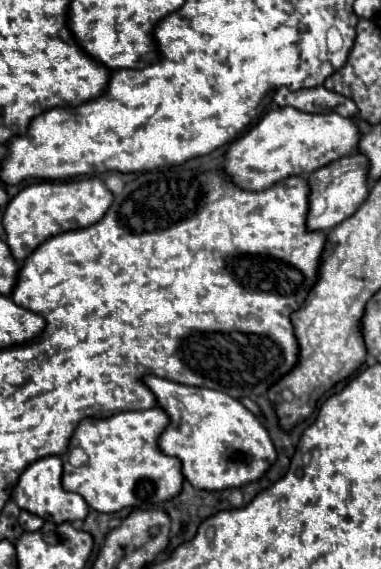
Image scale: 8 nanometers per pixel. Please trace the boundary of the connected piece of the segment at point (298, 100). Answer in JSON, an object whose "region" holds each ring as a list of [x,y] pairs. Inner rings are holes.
{"region":[[[324,86],[298,90],[298,92],[290,92],[288,88],[280,88],[274,94],[274,102],[278,106],[292,106],[296,110],[304,110],[304,112],[310,112],[310,114],[336,112],[340,116],[354,118],[356,112],[358,112],[356,104],[350,98],[344,98],[336,92],[330,92]]]}

